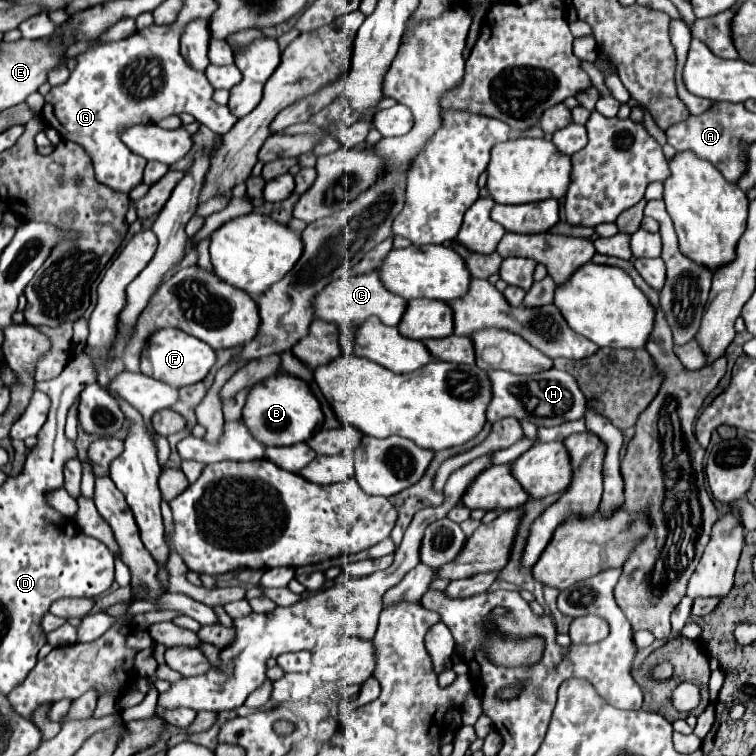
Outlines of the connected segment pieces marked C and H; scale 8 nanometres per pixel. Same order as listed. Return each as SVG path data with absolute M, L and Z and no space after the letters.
M372 271L366 275L350 275L328 283L324 291L320 291L320 299L316 299L316 317L338 325L360 325L368 317L376 315L386 325L398 325L406 313L406 305L408 301L400 295L394 295L392 291L386 291L384 283L380 281L380 275Z
M550 369L538 375L514 375L508 371L492 371L492 403L488 405L488 421L496 423L504 417L518 421L528 419L536 427L554 427L564 421L582 419L586 413L586 399L576 379L560 369Z

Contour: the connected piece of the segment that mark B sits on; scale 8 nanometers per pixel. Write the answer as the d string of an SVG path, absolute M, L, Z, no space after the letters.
M274 375L254 385L248 393L242 419L252 435L264 445L296 445L308 441L316 431L322 429L324 415L318 399L312 395L304 379L292 375Z

